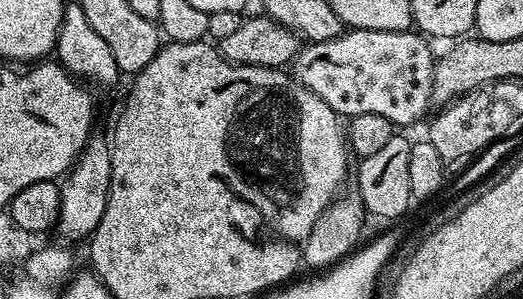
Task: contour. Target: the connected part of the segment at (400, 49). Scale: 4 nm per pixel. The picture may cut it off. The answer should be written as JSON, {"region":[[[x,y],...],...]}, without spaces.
{"region":[[[347,29],[344,30],[343,34],[333,37],[329,41],[321,41],[320,43],[308,42],[306,45],[300,46],[299,54],[296,55],[293,60],[293,74],[303,86],[313,89],[313,93],[317,93],[317,97],[321,97],[321,101],[325,101],[325,105],[329,105],[329,109],[333,109],[335,114],[340,117],[350,117],[360,115],[361,113],[377,113],[379,116],[385,117],[389,122],[395,124],[396,128],[407,129],[403,127],[413,126],[414,123],[426,113],[427,107],[430,108],[432,106],[431,90],[433,89],[433,73],[435,72],[437,55],[436,52],[431,52],[430,45],[432,46],[432,44],[415,29],[405,31],[357,31]]]}

